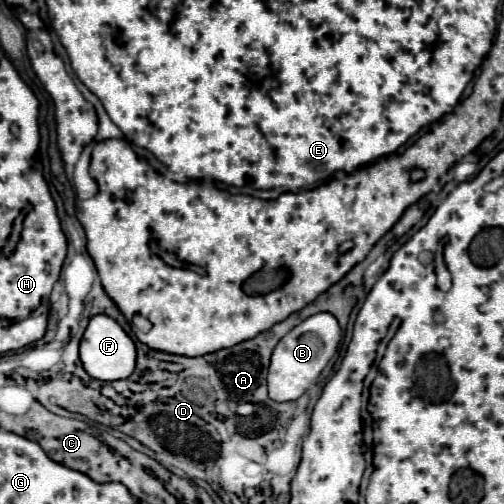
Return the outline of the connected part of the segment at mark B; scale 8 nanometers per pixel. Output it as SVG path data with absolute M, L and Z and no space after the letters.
M317 313L301 321L273 349L269 375L267 375L269 397L273 401L299 399L309 389L309 385L319 377L319 373L325 369L325 365L337 351L339 341L341 341L341 329L339 329L337 319L331 313Z

